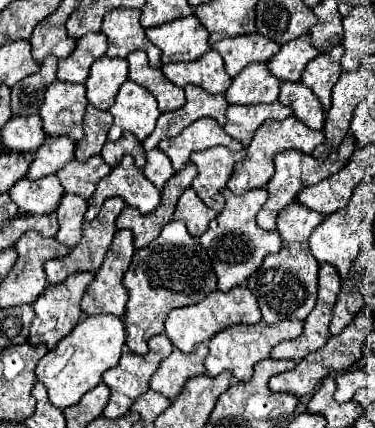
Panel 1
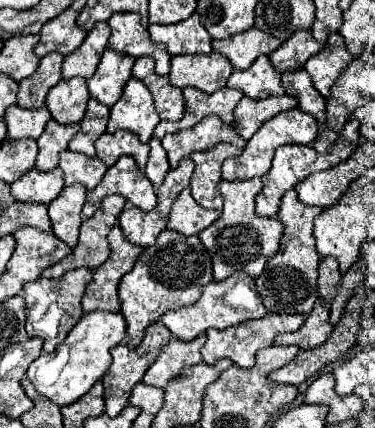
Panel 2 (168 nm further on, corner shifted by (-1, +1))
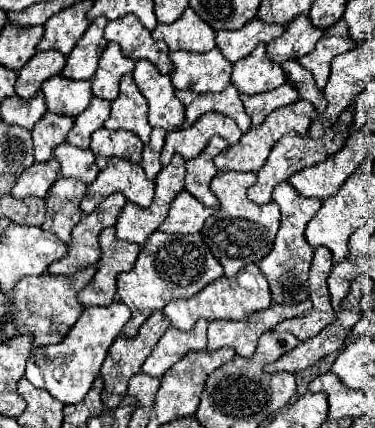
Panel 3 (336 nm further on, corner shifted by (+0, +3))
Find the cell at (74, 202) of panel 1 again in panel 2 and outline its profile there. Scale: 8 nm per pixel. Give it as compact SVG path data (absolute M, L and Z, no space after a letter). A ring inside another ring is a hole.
M81 184L63 188L63 192L49 204L53 234L71 248L77 244L83 204L85 204L85 188Z

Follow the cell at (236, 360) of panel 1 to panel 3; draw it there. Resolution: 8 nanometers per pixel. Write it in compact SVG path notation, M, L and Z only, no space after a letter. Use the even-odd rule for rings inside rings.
M310 300L300 304L272 304L244 320L216 320L208 324L208 350L230 346L238 356L252 356L258 338L272 330L278 322L306 314L312 308Z

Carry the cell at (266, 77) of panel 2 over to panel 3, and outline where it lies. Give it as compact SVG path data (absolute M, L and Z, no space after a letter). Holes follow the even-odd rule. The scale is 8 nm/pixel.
M258 44L254 52L236 62L232 70L232 84L242 94L260 94L264 90L278 88L284 82L284 70L280 64L268 60L264 44Z

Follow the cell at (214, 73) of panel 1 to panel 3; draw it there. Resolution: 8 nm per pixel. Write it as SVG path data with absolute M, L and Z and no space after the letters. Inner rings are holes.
M218 48L204 54L194 54L186 50L170 52L174 62L172 84L176 90L192 92L220 92L230 84L232 62L228 62Z

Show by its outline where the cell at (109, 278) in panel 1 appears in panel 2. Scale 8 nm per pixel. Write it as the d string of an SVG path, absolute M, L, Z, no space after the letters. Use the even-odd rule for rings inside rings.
M115 224L113 230L109 232L109 246L111 246L111 256L95 270L93 280L87 284L83 296L83 312L93 312L93 310L119 312L121 302L117 296L117 286L121 278L135 266L135 260L143 250L141 246L131 244L123 236L119 224Z

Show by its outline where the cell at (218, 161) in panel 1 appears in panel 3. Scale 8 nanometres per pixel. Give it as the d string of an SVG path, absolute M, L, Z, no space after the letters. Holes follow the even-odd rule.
M212 136L208 146L196 156L196 160L186 162L186 190L198 198L204 206L218 206L216 196L210 192L210 182L218 174L214 166L214 156L218 156L228 142L220 136Z

